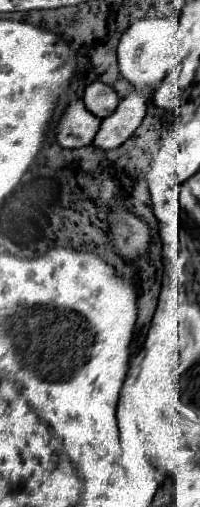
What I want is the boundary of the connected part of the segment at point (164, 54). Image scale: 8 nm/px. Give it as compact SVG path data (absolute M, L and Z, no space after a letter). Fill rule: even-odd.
M141 19L133 23L123 33L117 47L121 77L125 77L135 87L153 87L161 83L169 73L169 55L173 55L173 47L175 47L175 31L177 31L177 21L173 19ZM165 47L169 47L169 51L165 51Z

